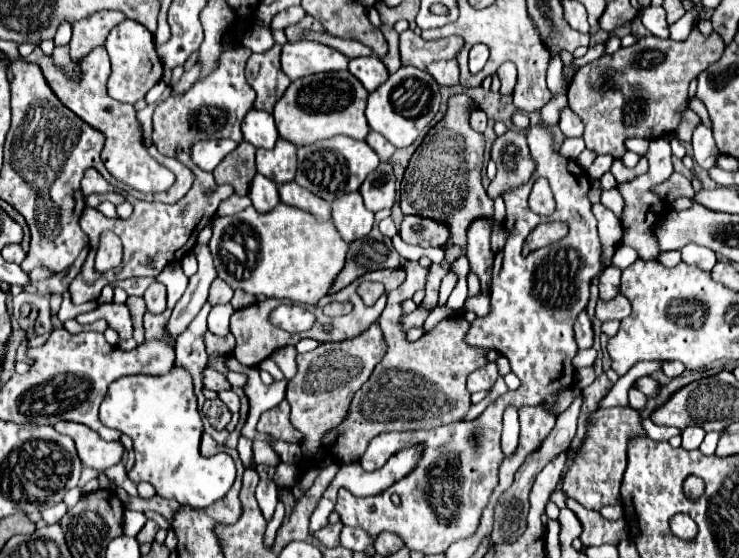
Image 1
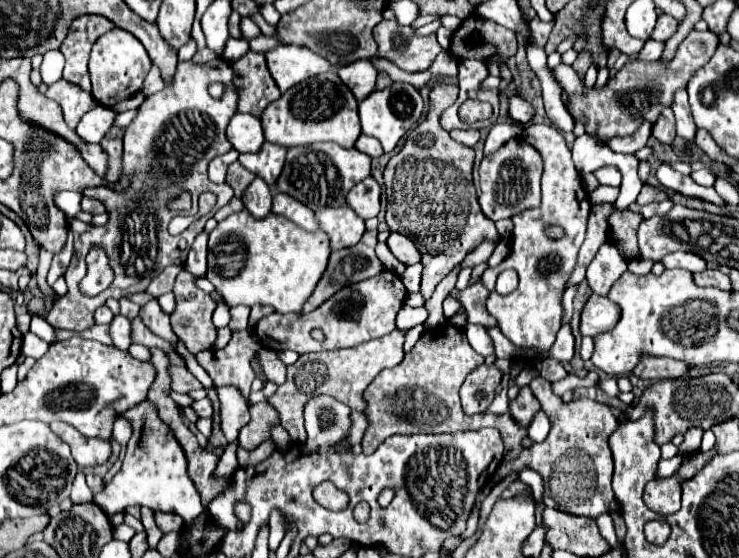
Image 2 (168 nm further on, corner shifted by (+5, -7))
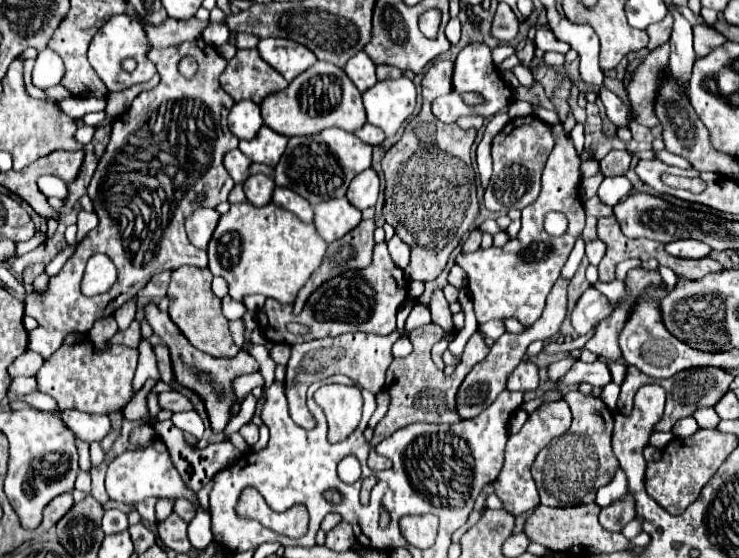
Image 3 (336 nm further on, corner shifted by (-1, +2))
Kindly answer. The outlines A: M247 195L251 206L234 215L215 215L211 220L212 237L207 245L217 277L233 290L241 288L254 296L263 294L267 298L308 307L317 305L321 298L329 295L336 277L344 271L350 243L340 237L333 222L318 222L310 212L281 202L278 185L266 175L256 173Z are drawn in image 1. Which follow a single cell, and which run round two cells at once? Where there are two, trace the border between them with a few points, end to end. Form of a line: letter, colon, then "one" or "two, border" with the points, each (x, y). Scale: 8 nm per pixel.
A: two, border (280, 201), (269, 211), (264, 212), (255, 209), (252, 204)

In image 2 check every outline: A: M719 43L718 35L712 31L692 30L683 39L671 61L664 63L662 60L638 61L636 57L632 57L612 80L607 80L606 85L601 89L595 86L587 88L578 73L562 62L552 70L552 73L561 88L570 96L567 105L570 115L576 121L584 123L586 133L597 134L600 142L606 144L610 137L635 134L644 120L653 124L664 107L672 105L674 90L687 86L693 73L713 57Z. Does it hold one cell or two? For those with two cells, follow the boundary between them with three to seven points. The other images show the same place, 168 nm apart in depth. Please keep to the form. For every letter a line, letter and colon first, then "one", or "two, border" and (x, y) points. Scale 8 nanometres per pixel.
A: one

